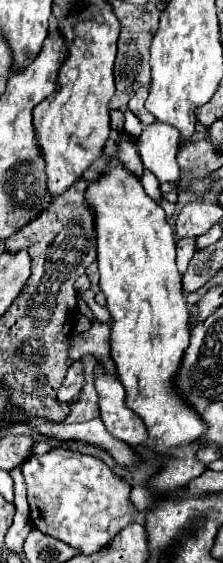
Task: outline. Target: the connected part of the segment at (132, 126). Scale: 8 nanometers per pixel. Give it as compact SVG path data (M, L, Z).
M123 108L123 114L125 114L125 128L127 128L127 132L131 132L135 138L139 138L139 134L143 130L141 120L129 108Z

